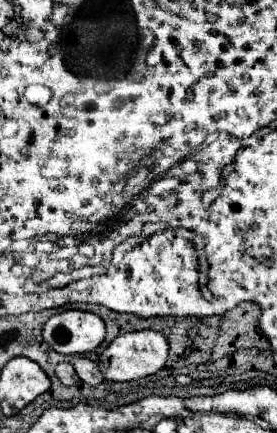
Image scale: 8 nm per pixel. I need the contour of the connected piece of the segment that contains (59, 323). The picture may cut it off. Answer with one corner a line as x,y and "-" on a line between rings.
63,310
43,326
43,340
61,354
85,354
105,340
105,324
93,312

